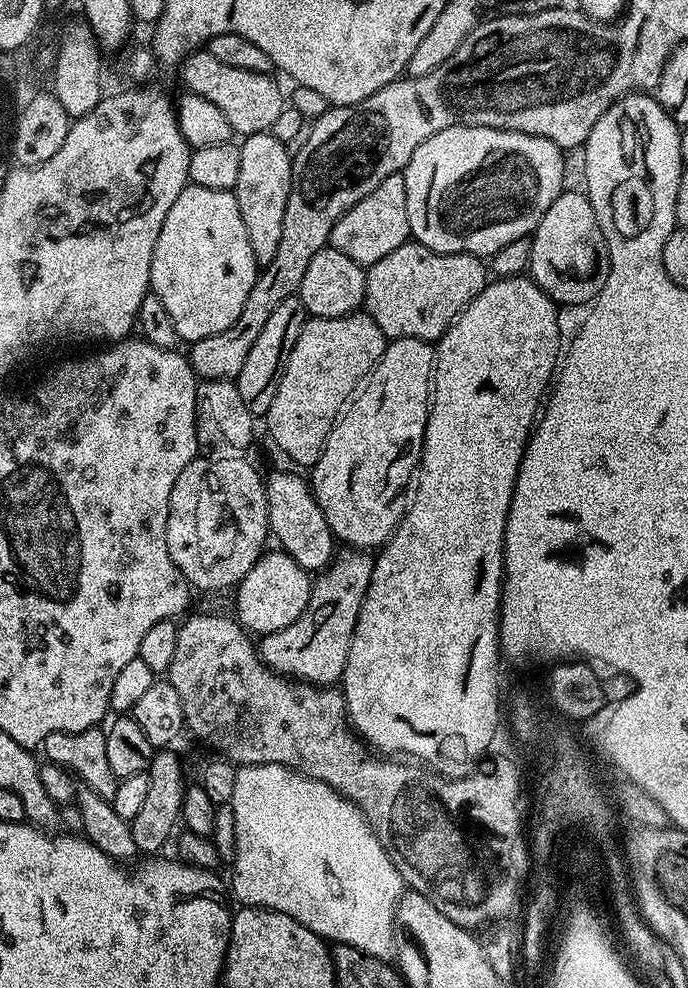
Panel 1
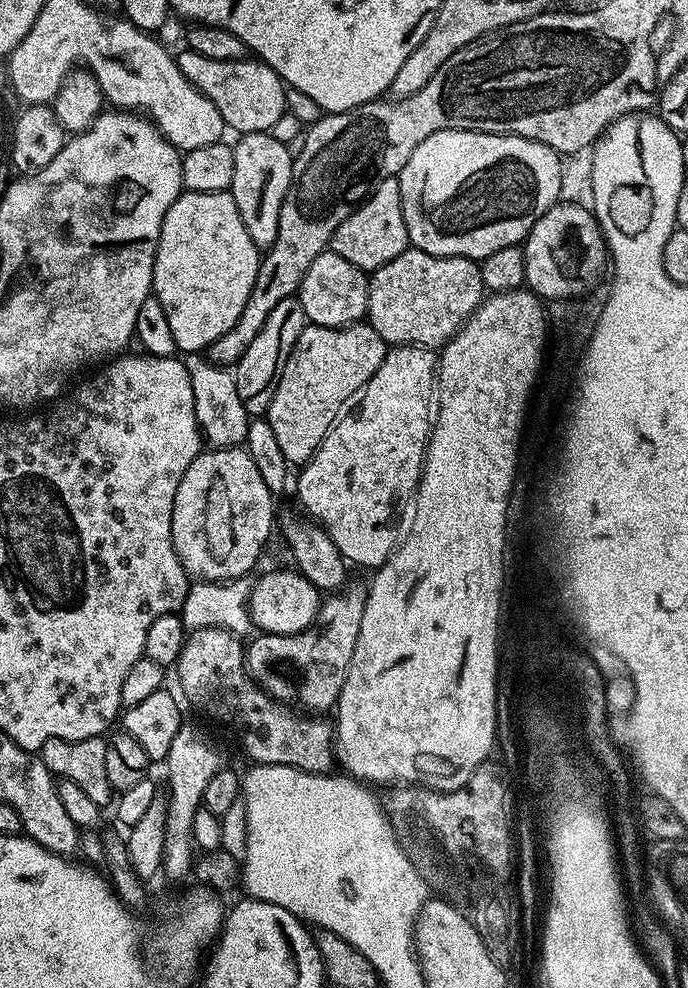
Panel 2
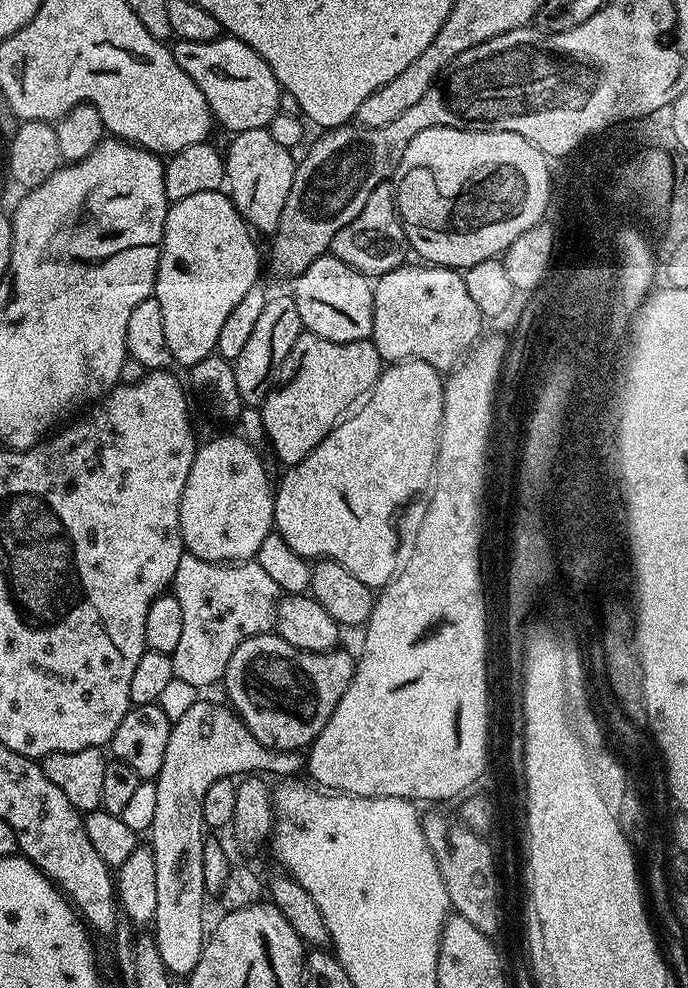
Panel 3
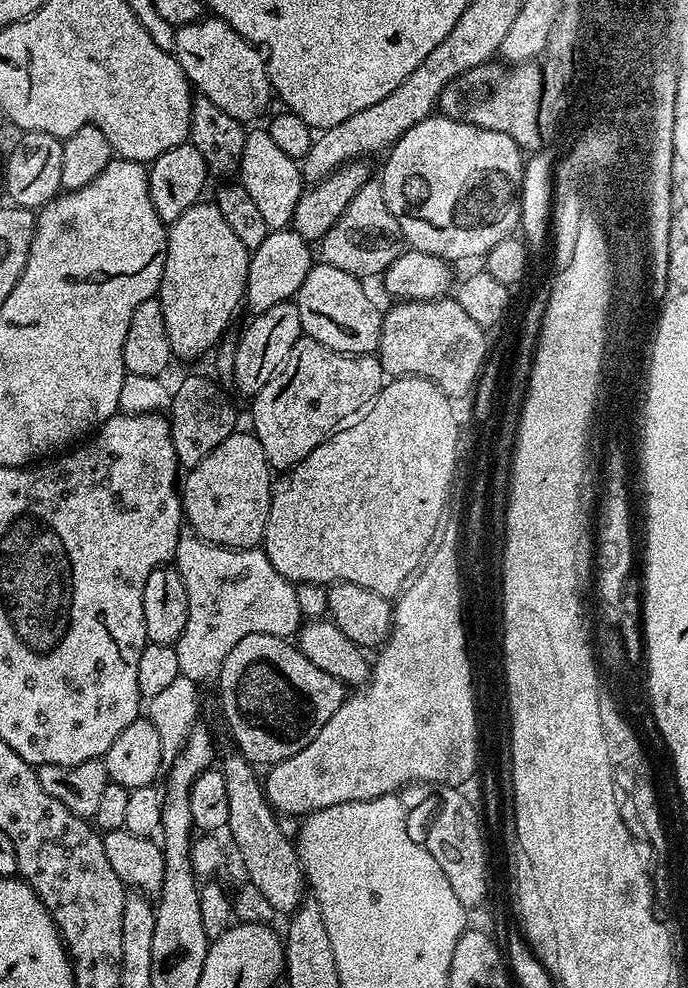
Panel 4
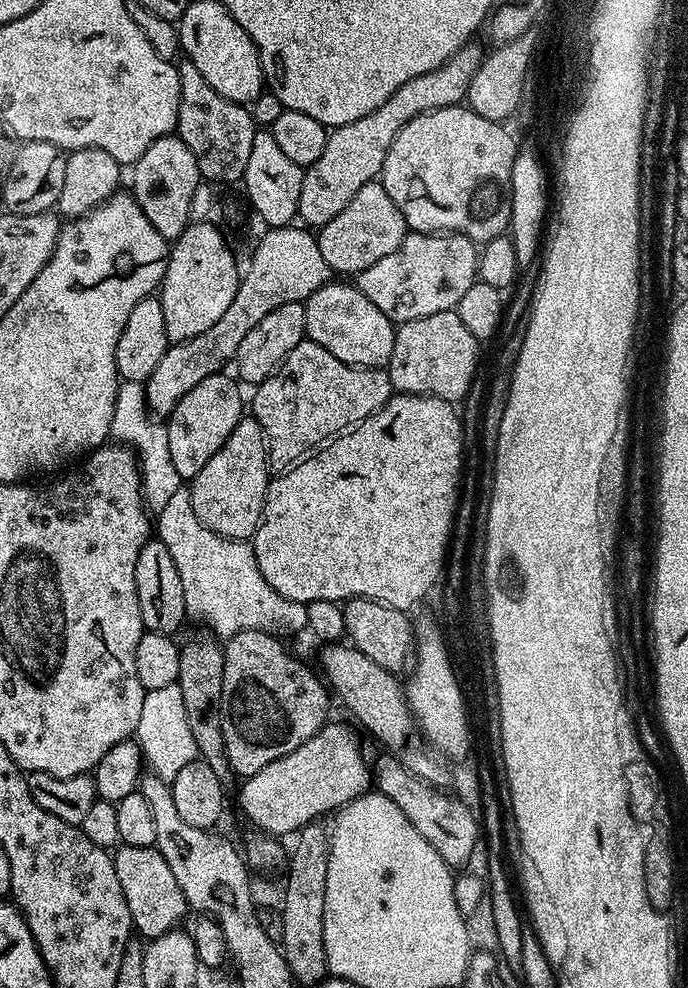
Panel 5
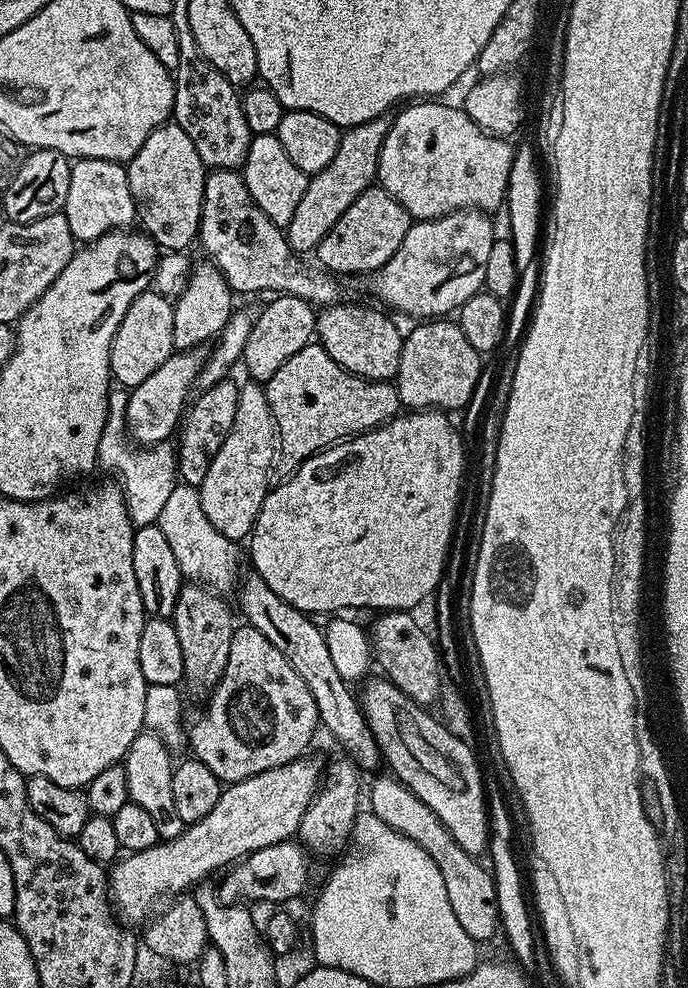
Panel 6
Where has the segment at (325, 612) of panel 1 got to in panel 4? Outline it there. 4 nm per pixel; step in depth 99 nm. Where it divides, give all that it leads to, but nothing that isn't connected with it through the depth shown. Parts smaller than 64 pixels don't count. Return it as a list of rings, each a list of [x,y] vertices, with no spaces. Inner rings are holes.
[[[258,633],[242,638],[226,656],[218,673],[220,682],[220,704],[228,719],[228,728],[236,739],[235,747],[254,766],[271,766],[298,754],[334,718],[334,710],[342,706],[346,699],[346,685],[338,678],[318,670],[310,658],[300,652],[299,647],[284,648],[285,641],[278,636]]]

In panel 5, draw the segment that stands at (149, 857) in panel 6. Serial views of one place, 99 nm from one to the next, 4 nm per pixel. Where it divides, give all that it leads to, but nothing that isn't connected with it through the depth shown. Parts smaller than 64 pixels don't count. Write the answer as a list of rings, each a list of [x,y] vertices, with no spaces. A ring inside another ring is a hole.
[[[325,723],[315,736],[302,742],[298,750],[270,762],[270,766],[262,766],[258,774],[243,781],[244,789],[240,792],[240,804],[244,807],[245,818],[256,827],[253,829],[277,838],[285,838],[284,836],[288,835],[291,837],[299,833],[301,828],[324,818],[320,816],[326,815],[327,812],[335,813],[351,800],[357,800],[369,791],[370,768],[366,760],[364,764],[363,758],[360,757],[360,744],[356,741],[355,734],[340,724],[332,723]]]

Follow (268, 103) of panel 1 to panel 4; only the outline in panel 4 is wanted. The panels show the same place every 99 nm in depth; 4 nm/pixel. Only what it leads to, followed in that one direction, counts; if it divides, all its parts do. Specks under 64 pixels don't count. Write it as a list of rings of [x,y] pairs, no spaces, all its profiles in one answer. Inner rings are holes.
[[[201,18],[177,28],[174,55],[189,85],[199,95],[210,98],[218,110],[226,110],[230,118],[249,122],[267,109],[273,90],[265,57],[257,45],[250,43],[245,36],[239,36],[224,20]]]

